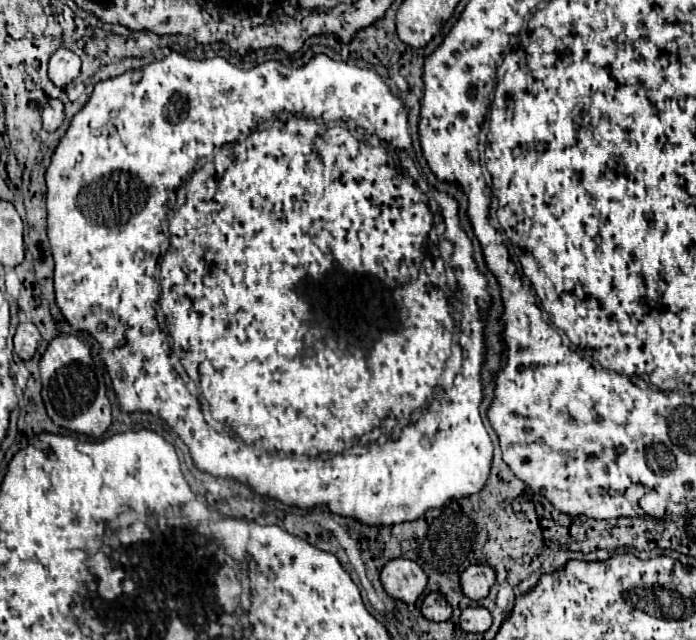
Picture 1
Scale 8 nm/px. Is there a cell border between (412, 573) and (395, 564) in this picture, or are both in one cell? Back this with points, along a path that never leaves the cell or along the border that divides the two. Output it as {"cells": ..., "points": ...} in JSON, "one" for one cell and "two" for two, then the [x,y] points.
{"cells":"one","points":[[404,567]]}

